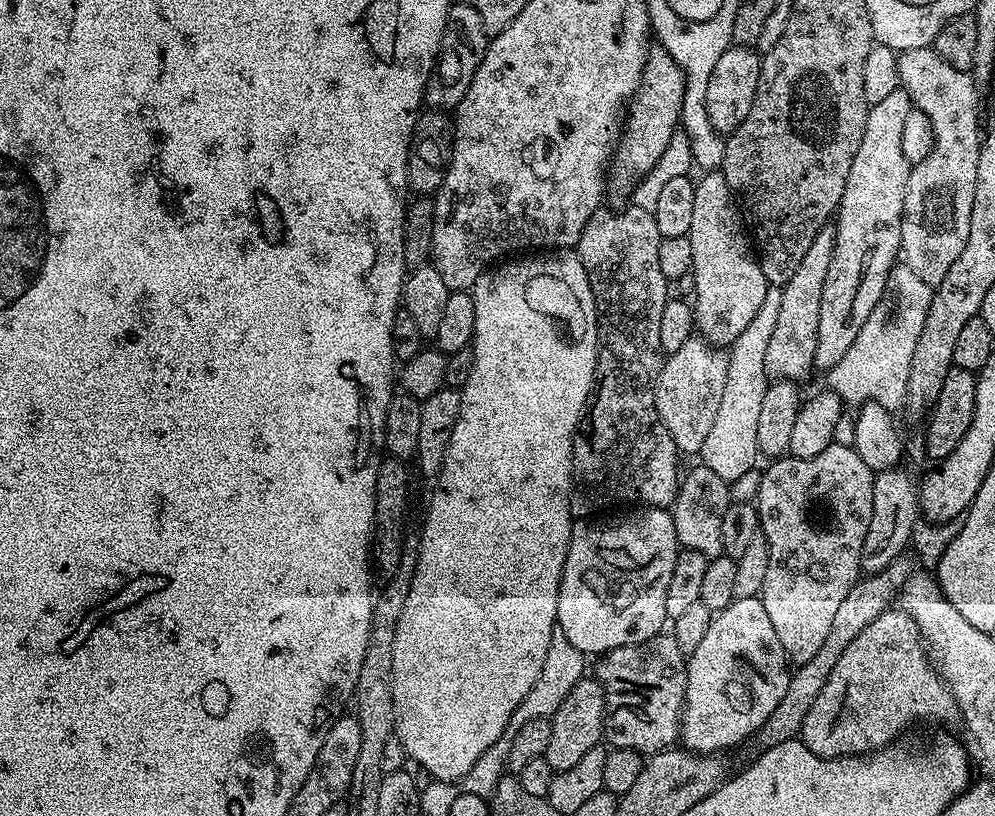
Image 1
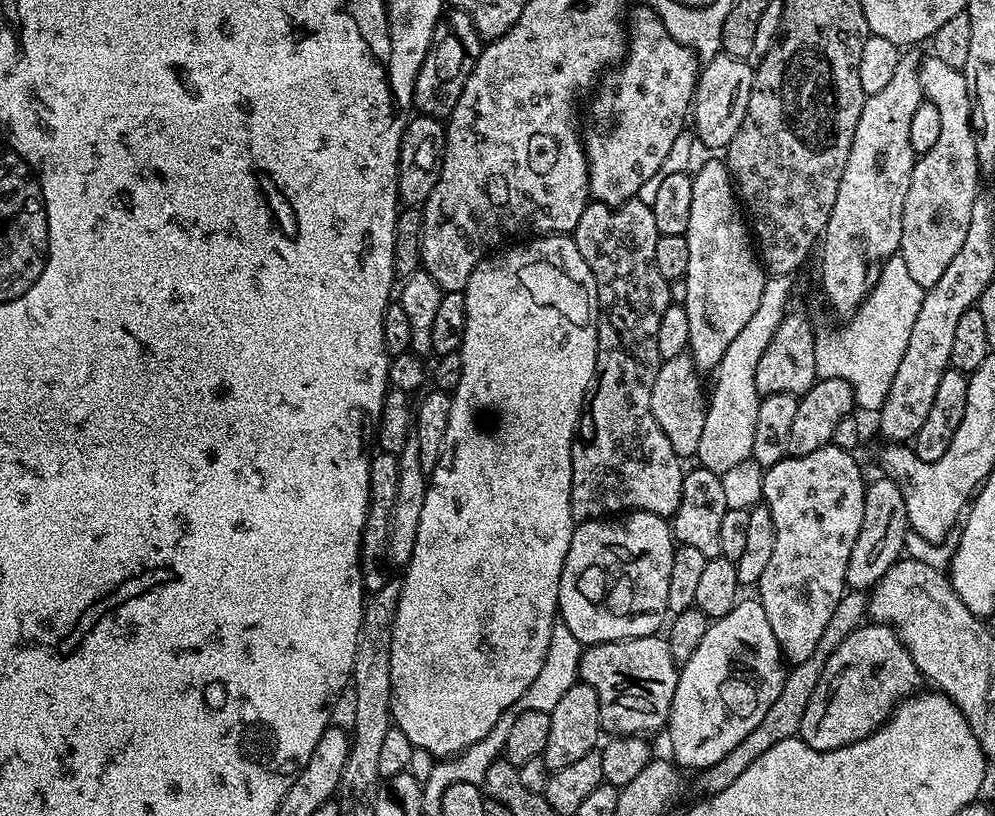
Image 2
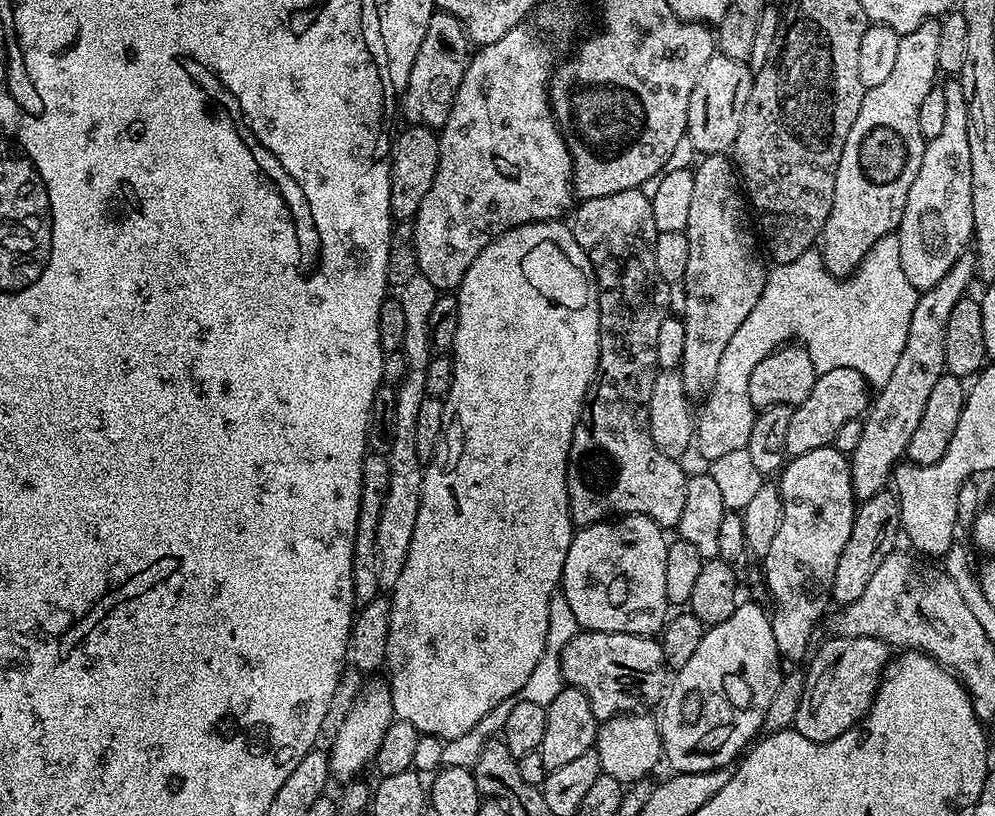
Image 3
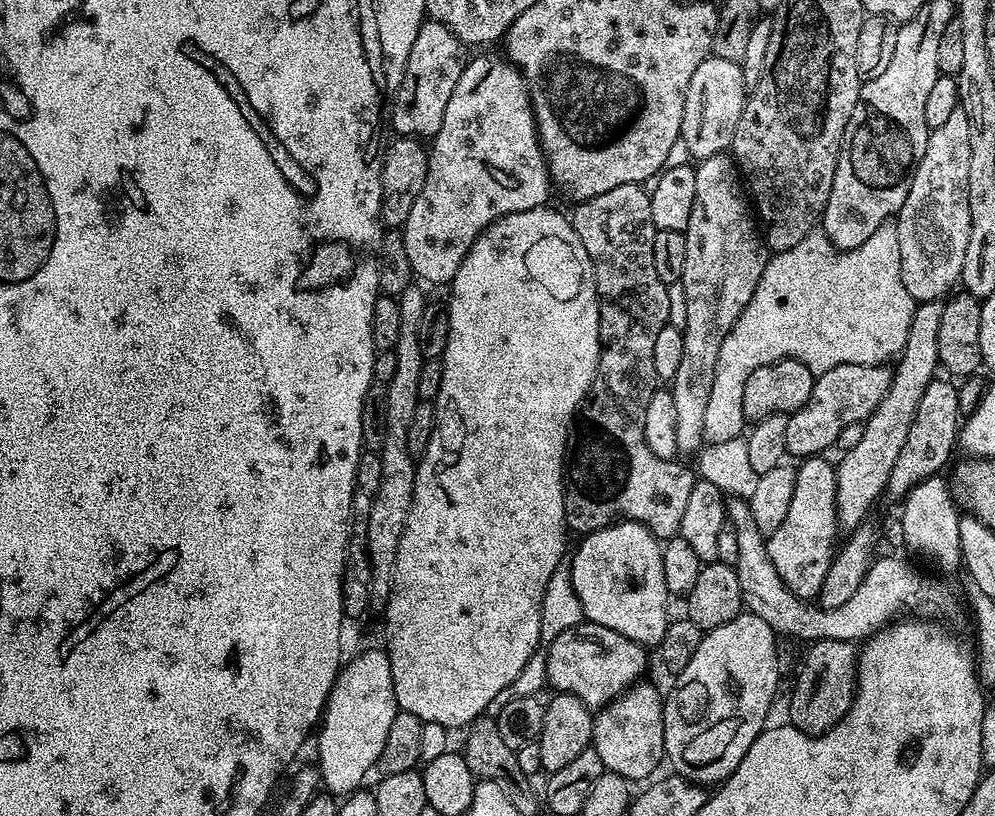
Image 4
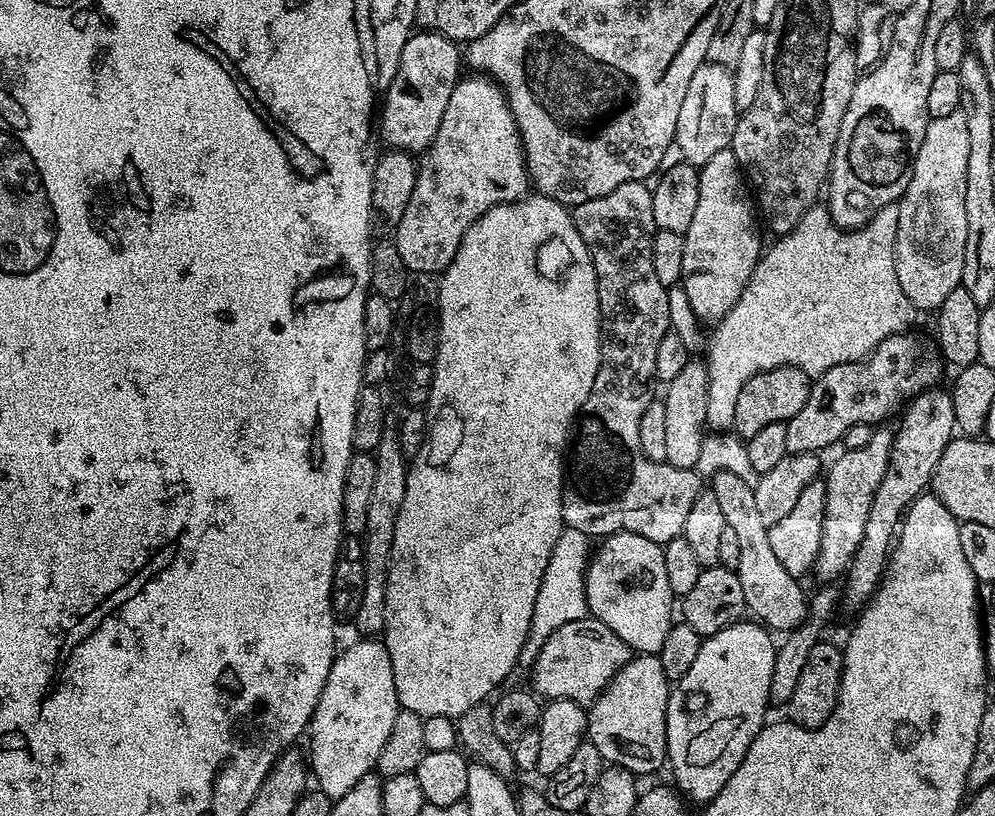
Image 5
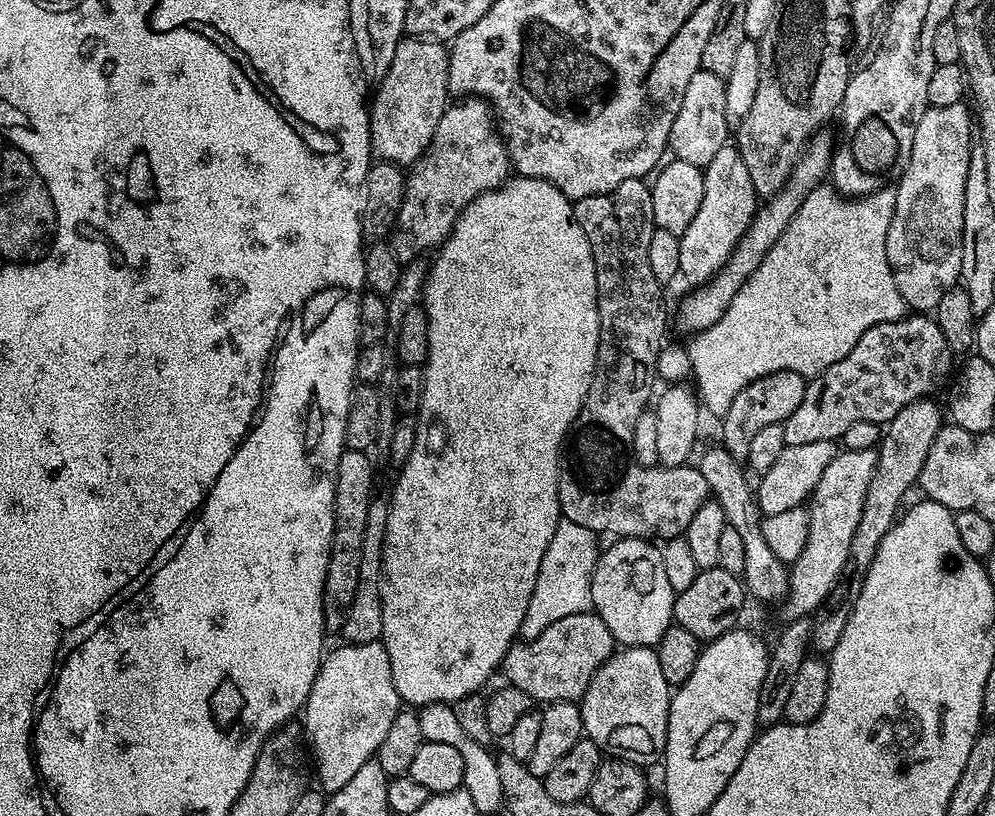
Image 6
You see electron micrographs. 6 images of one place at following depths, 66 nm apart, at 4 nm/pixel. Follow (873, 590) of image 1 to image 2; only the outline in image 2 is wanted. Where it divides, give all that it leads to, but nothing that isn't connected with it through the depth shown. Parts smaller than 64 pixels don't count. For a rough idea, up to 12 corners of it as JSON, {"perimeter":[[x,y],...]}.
{"perimeter":[[845,591],[814,654],[791,665],[762,722],[696,784],[726,790],[770,746],[799,737],[830,654],[865,621],[868,596]]}

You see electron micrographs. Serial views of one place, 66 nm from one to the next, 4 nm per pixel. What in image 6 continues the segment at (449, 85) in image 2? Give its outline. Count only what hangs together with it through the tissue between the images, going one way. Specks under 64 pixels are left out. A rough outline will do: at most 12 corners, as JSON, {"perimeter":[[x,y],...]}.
{"perimeter":[[401,39],[370,104],[372,150],[412,166],[450,104],[443,43]]}

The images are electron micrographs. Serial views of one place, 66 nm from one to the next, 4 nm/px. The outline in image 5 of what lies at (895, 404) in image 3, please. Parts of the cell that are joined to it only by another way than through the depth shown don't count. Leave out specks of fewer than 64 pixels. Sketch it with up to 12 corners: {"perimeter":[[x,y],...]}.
{"perimeter":[[894,435],[841,451],[824,480],[814,576],[836,582],[866,534]]}

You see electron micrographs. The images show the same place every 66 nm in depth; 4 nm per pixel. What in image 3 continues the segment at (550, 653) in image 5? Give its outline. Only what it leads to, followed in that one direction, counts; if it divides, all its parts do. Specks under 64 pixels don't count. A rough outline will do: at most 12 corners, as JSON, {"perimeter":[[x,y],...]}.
{"perimeter":[[577,631],[567,687],[598,722],[665,699],[659,639]]}

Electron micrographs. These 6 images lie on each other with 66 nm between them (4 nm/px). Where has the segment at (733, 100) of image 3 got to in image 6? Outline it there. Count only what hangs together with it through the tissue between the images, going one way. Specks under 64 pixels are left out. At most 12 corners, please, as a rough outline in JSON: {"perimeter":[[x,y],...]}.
{"perimeter":[[697,72],[672,130],[701,170],[729,143],[725,81]]}

